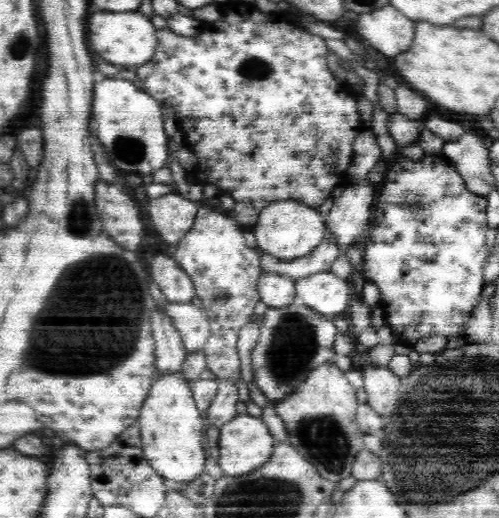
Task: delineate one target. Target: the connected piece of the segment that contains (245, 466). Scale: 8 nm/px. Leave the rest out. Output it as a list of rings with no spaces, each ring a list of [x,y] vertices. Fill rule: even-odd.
[[[249,413],[238,414],[223,424],[219,436],[219,465],[222,473],[231,477],[243,476],[259,469],[259,466],[263,466],[265,462],[269,461],[269,457],[277,445],[277,440],[271,435],[271,431],[262,417],[253,417]]]

